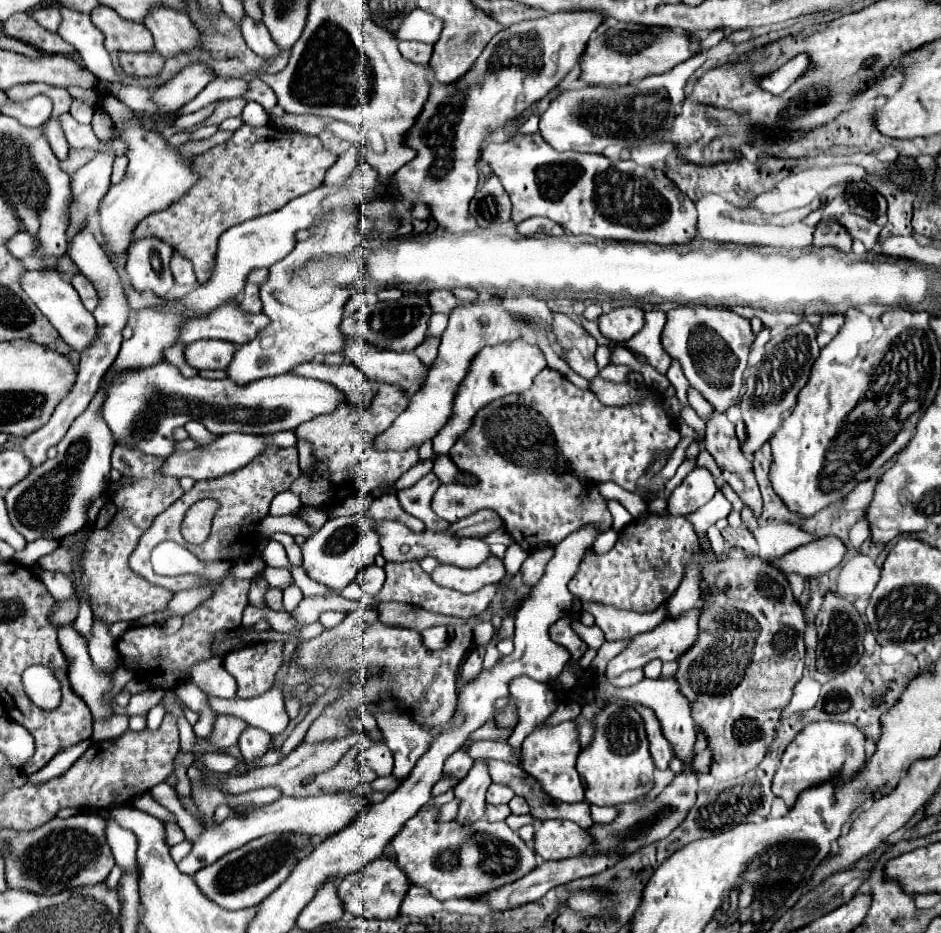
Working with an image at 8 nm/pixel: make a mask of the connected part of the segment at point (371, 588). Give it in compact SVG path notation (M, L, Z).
M368 565L358 573L356 581L362 585L362 589L368 595L378 595L384 585L384 569L378 565Z

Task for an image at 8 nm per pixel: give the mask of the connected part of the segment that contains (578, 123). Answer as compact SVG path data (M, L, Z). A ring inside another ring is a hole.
M710 31L706 41L700 45L698 55L676 65L666 75L652 75L622 87L596 87L572 89L552 99L548 111L540 117L540 133L556 151L578 151L578 153L602 153L612 139L656 139L664 141L670 137L674 125L676 107L684 101L684 85L688 77L706 61L704 53L708 47L724 39L724 31Z

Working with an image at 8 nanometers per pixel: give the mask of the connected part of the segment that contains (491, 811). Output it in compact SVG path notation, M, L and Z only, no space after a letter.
M486 805L486 819L488 821L504 821L510 815L508 805Z

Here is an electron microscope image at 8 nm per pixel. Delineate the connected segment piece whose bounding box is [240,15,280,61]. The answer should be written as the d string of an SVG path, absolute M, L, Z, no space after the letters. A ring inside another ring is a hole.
M246 15L242 19L242 25L240 27L242 27L242 37L244 37L246 45L256 55L260 55L264 61L272 61L280 53L280 47L276 47L276 43L270 39L268 29L264 27L264 23L256 23L256 21L252 21Z

